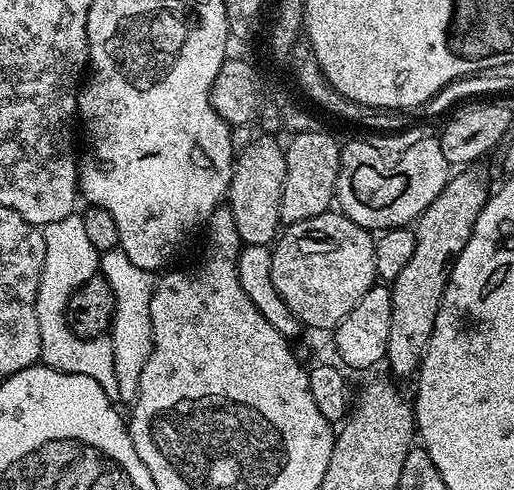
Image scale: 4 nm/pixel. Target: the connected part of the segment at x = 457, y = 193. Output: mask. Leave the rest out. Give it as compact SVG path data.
M466 167L455 172L450 182L436 195L436 199L422 212L416 222L416 252L412 263L396 275L392 283L392 327L388 327L388 347L384 358L390 364L393 376L413 378L422 366L422 357L436 327L436 311L440 311L442 296L452 267L464 251L464 243L474 233L476 219L490 198L492 185L486 182L482 167Z

